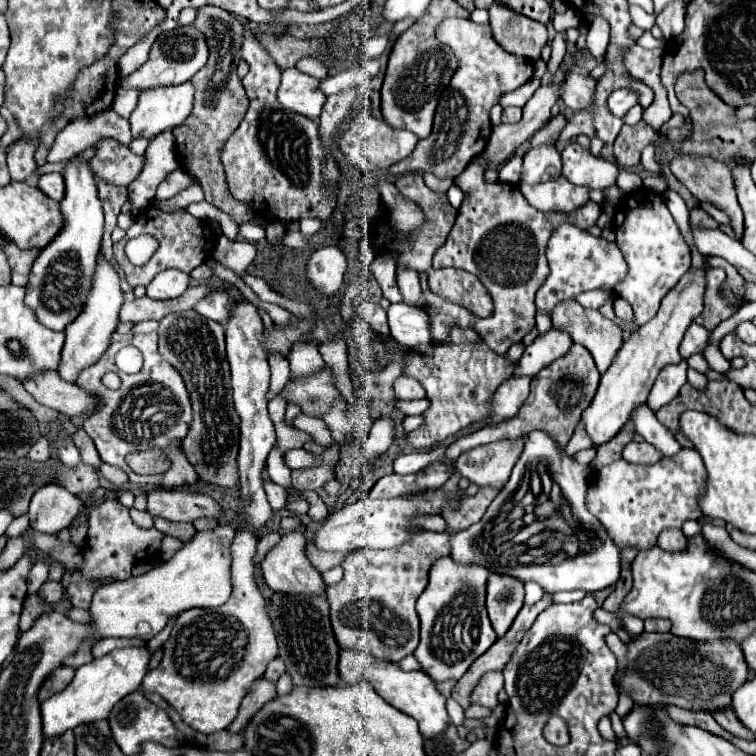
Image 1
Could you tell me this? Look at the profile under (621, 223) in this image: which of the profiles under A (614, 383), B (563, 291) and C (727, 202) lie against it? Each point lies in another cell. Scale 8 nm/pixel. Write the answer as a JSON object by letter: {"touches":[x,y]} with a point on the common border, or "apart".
{"A":{"touches":[661,300]},"B":{"touches":[625,262]},"C":"apart"}

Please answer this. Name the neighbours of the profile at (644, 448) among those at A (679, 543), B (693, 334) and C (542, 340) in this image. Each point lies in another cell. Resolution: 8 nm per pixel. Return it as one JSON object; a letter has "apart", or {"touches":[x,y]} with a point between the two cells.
{"A":"apart","B":"apart","C":"apart"}

